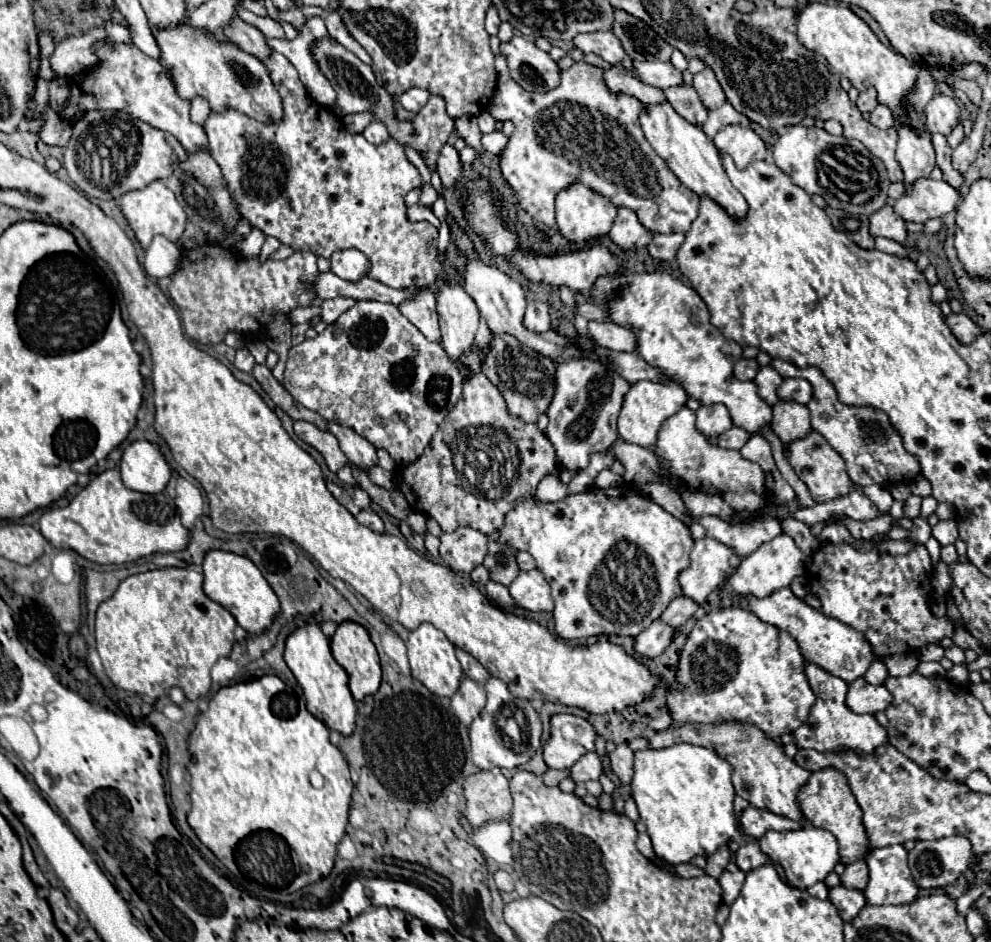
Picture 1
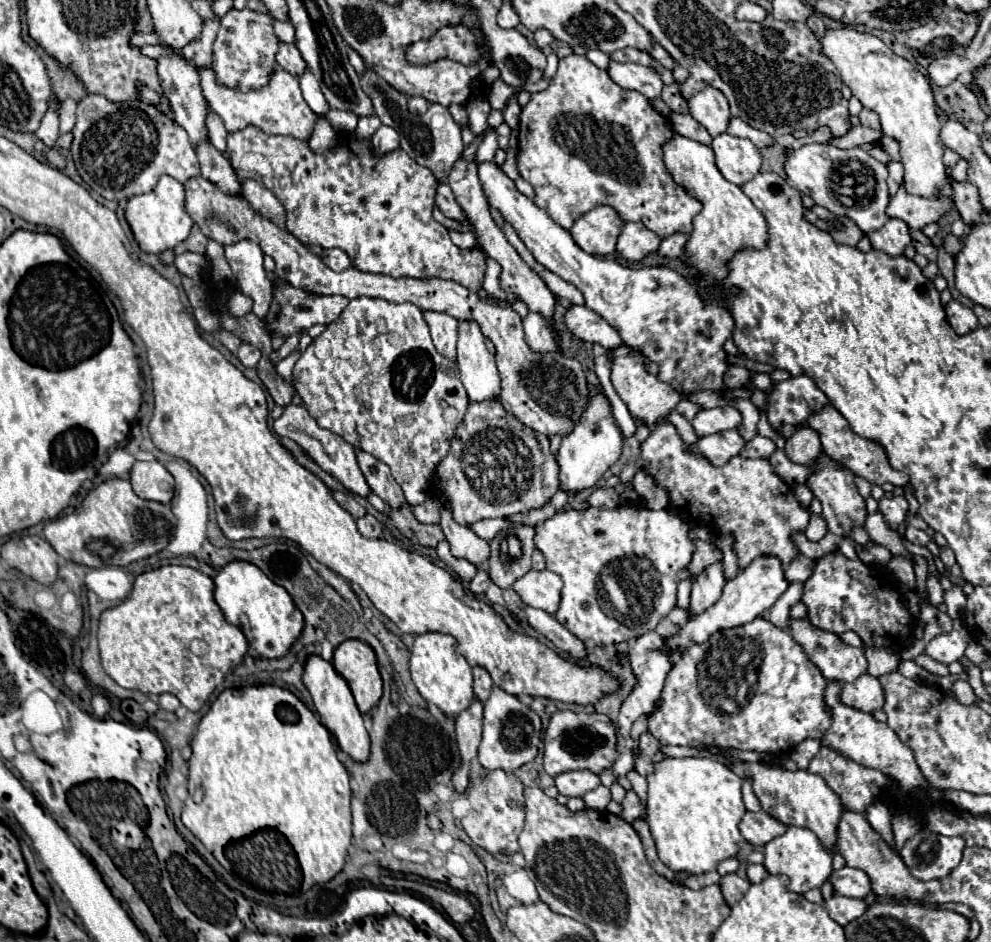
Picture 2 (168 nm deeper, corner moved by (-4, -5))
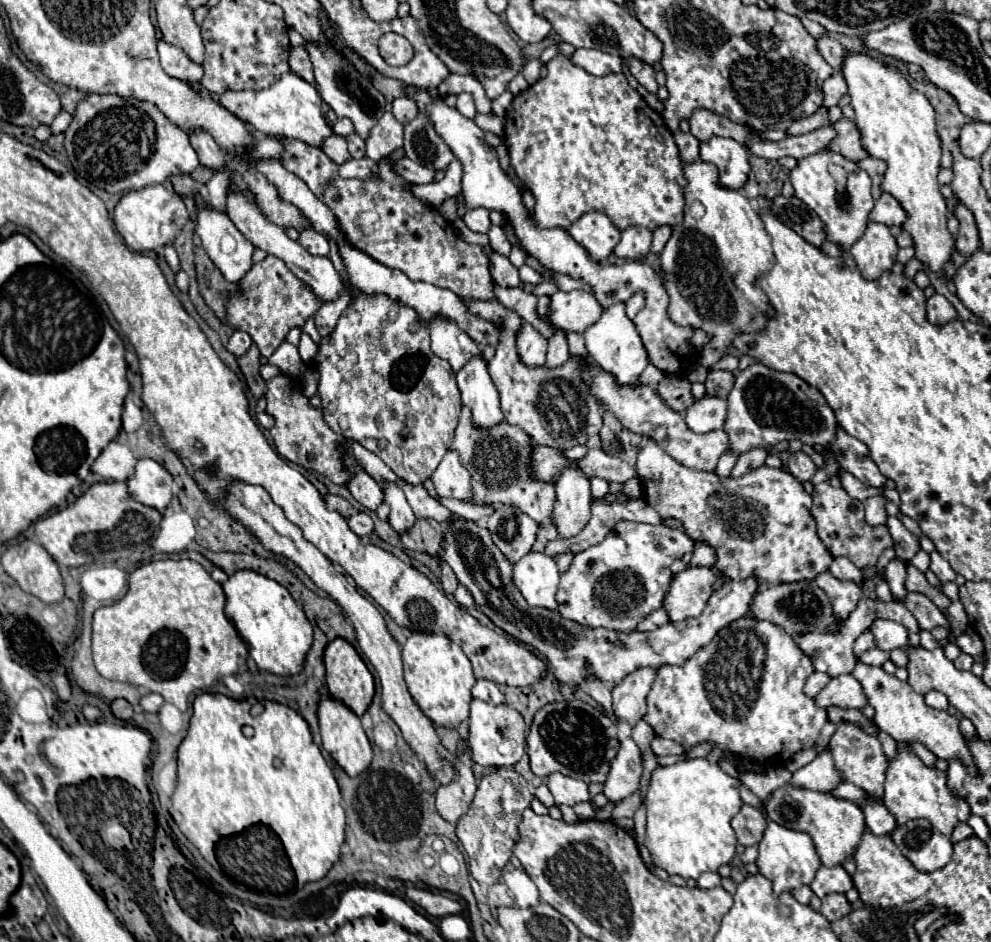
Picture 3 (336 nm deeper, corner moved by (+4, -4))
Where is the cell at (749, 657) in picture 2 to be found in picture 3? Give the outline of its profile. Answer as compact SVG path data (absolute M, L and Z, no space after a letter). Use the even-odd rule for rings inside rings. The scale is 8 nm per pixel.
M742 617L718 631L714 641L700 649L686 665L664 665L658 669L646 699L648 713L644 721L652 725L658 737L676 741L684 751L692 751L696 745L710 741L726 753L752 759L760 765L786 765L796 753L816 745L820 731L828 721L826 709L820 709L804 695L804 683L812 671L810 659L782 627L770 621Z

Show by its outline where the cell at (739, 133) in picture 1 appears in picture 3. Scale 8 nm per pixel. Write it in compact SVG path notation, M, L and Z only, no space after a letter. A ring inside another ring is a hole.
M712 137L700 143L700 159L716 165L718 183L726 189L736 191L748 179L748 173L750 173L748 151L734 139Z

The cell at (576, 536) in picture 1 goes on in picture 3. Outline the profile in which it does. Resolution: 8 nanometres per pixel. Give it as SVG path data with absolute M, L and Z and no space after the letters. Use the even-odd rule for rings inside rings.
M620 521L602 543L598 543L596 547L588 547L582 553L576 553L570 569L564 575L560 575L560 589L556 593L556 601L560 603L560 613L566 619L572 619L584 627L606 627L628 633L646 615L662 607L662 599L666 597L672 581L670 565L682 555L690 553L692 549L694 543L684 531L670 529L664 525Z

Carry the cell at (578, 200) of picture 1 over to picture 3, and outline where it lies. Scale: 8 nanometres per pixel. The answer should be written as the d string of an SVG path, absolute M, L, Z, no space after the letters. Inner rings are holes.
M596 211L582 215L576 223L572 223L568 233L578 245L588 251L594 263L606 261L620 239L620 231L612 225L612 221Z

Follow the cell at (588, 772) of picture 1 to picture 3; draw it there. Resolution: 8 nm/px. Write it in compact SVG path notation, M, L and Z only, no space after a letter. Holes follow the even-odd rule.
M554 773L548 777L548 789L552 791L558 805L576 805L590 799L588 785L584 781L566 777L562 773Z

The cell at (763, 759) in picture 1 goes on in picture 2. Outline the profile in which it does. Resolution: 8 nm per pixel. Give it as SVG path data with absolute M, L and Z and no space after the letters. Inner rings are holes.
M716 744L700 746L700 750L708 750L716 756L724 756L726 760L730 760L730 764L736 770L742 764L744 780L752 782L754 794L758 796L764 812L768 812L770 816L774 816L776 820L780 820L786 826L806 826L806 828L810 828L824 846L834 846L836 844L836 824L838 824L838 818L840 818L844 806L842 806L840 798L826 786L826 782L818 774L810 774L806 770L790 772L790 770L784 770L780 766L740 762L740 760L734 760L732 756L728 756L724 752L724 748L720 748Z

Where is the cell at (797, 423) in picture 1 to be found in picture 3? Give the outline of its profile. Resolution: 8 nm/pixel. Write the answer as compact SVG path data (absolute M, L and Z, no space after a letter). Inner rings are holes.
M798 451L798 453L794 453L794 455L790 457L788 467L790 467L790 473L794 475L794 479L798 479L800 483L810 481L812 475L816 473L816 465L814 465L812 459L810 459L806 453L802 453L802 451Z

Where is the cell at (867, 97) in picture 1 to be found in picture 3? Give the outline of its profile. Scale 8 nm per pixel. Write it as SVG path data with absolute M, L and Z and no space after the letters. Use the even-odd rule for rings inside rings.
M844 117L834 123L834 131L836 131L836 137L830 141L830 147L826 147L826 151L846 155L846 159L850 161L860 161L868 157L866 149L860 143L860 131L854 121Z

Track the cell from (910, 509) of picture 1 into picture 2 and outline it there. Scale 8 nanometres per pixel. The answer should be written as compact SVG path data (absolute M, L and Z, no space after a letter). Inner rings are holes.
M904 496L900 498L884 498L880 500L880 512L886 516L886 522L890 528L898 528L898 524L904 522L908 514L908 502Z

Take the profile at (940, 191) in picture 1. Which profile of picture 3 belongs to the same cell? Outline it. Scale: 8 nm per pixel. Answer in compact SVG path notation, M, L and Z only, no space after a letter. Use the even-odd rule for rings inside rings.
M882 193L882 197L874 203L874 211L870 211L870 221L876 221L876 223L884 223L888 227L896 225L900 227L906 219L906 213L904 209L900 207L900 203L888 195L888 193Z

